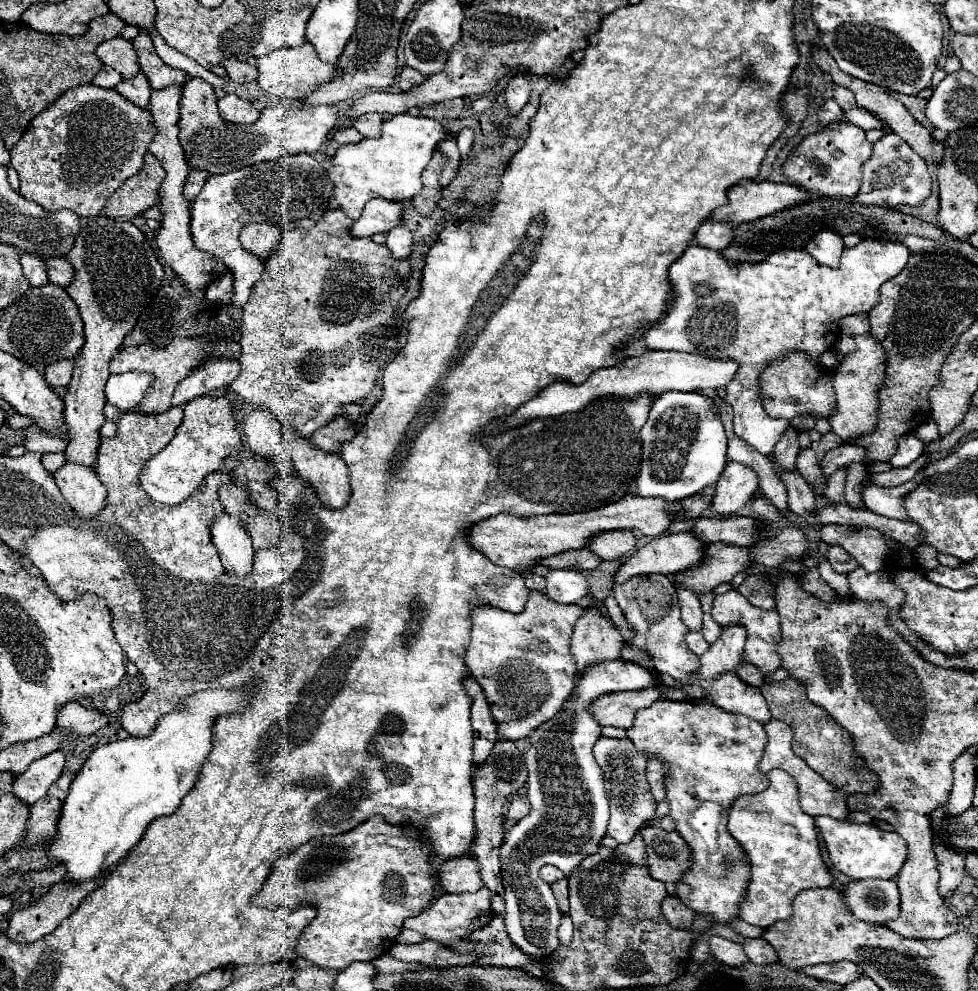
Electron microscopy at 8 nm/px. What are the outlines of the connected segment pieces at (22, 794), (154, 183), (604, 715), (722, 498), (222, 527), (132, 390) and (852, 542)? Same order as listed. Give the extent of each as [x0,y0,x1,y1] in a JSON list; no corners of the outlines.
[[14,750,66,804],[104,156,164,218],[590,690,660,728],[712,462,758,516],[212,514,254,578],[106,372,152,412],[822,524,890,572]]

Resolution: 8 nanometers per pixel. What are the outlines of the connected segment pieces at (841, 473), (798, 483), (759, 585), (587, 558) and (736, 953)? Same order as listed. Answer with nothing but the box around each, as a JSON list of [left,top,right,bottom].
[[824,468,846,504],[782,472,816,516],[738,576,776,610],[540,548,600,570],[710,936,750,968]]

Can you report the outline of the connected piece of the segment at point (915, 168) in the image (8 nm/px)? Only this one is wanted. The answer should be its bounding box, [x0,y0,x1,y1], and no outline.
[856,132,932,208]

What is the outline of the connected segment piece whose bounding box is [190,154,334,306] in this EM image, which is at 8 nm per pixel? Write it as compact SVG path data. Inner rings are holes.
M308 154L286 156L274 162L260 162L248 168L240 168L228 174L210 176L196 196L190 208L190 232L194 246L212 254L234 274L234 306L248 302L250 290L264 276L264 260L244 250L238 242L238 234L246 224L252 222L290 222L288 226L314 224L324 216L326 206L332 198L332 182L322 166Z

